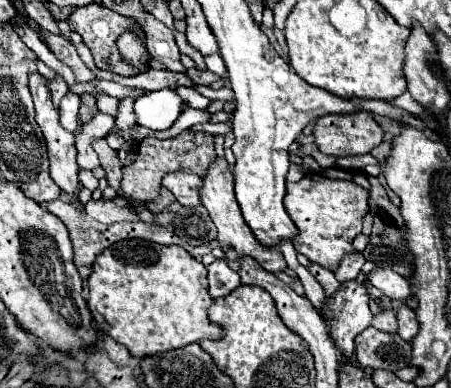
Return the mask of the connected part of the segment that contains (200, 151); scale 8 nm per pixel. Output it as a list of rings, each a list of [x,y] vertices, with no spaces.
[[[183,131],[181,135],[173,139],[155,139],[155,137],[145,137],[143,141],[137,143],[137,157],[123,167],[123,179],[121,179],[121,191],[131,199],[129,205],[135,211],[135,203],[149,203],[159,197],[161,189],[161,179],[167,173],[179,171],[179,169],[189,169],[197,173],[199,177],[205,177],[209,171],[209,165],[217,159],[215,147],[213,147],[213,135],[201,133],[201,131]]]

